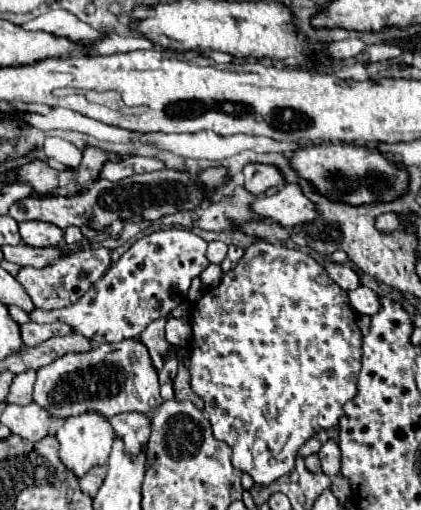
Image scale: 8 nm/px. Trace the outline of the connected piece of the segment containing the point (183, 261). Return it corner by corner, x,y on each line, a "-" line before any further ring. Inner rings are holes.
185,229
157,231
137,239
127,253
69,309
59,311
31,311
31,321
49,324
54,319
65,321
73,331
97,343
115,343
139,335
151,321
167,317
187,295
191,279
207,265
207,243

